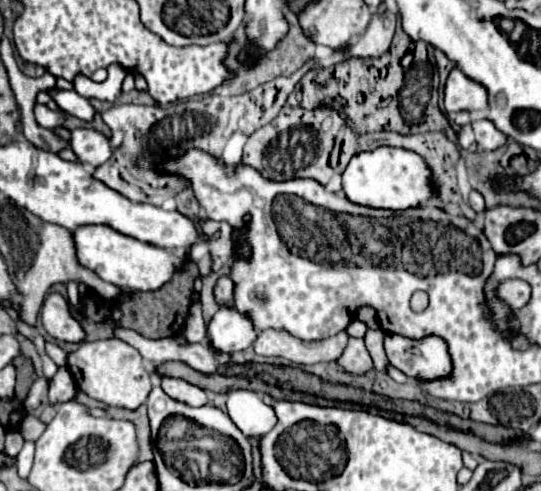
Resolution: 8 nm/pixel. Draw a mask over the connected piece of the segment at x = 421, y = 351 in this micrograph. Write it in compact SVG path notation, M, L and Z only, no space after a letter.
M386 335L384 347L390 365L414 381L430 383L452 375L454 365L448 345L438 335L428 335L418 341L402 335Z

